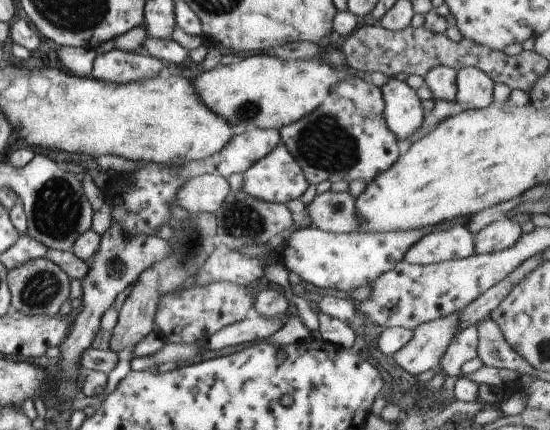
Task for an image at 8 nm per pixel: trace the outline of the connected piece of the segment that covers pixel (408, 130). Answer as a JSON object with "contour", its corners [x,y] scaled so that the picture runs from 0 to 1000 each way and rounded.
{"contour":[[[707,179],[693,212],[700,242],[696,267],[705,298],[735,344],[740,340],[735,321],[747,321],[771,279],[764,230],[753,205],[722,179]]]}

